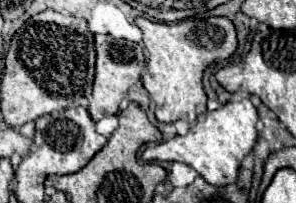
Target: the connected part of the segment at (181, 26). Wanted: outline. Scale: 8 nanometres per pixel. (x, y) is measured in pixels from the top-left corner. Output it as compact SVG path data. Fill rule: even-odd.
M143 16L135 18L143 32L143 44L149 52L149 62L143 74L143 86L155 102L155 116L159 122L195 122L205 112L207 96L201 86L201 76L207 64L229 58L237 48L235 26L227 18L191 18L173 24L151 22Z

